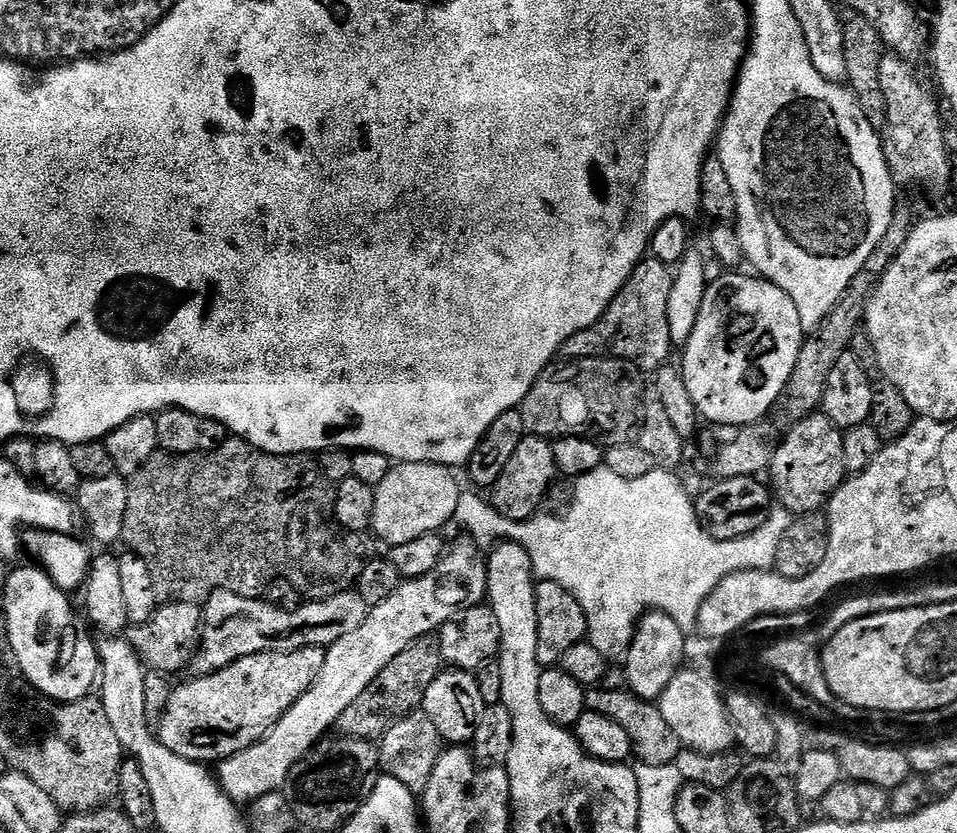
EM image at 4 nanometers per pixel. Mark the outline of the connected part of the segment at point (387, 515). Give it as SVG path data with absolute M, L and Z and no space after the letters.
M397 463L375 489L371 531L376 532L382 543L392 548L414 542L414 538L422 538L422 534L440 532L443 524L456 515L458 498L462 491L456 475L453 469L445 468L443 464Z

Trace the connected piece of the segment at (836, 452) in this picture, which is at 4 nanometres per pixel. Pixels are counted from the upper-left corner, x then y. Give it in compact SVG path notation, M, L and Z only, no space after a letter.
M823 414L801 416L793 424L796 425L785 434L784 441L773 451L770 488L779 507L791 512L793 517L798 517L806 516L810 512L820 512L844 483L846 469L844 467L844 432L836 427L836 423L829 416Z

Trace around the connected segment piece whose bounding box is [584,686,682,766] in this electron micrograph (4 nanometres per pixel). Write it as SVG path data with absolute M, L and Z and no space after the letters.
M592 686L584 693L586 709L598 714L606 714L610 722L618 722L626 734L630 734L632 751L635 759L646 766L666 766L675 764L682 745L678 734L670 730L666 718L662 718L659 707L655 703L638 698L631 690L620 688L604 688L605 686Z

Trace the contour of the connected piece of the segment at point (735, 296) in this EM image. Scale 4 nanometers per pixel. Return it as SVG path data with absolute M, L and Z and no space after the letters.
M732 270L724 274L728 276L720 276L709 283L693 333L682 347L686 390L690 390L697 412L707 423L709 420L712 424L729 424L732 428L756 424L771 408L777 407L784 388L790 382L790 374L794 374L798 354L806 339L802 318L798 318L798 306L794 306L786 290L759 275L740 274Z

